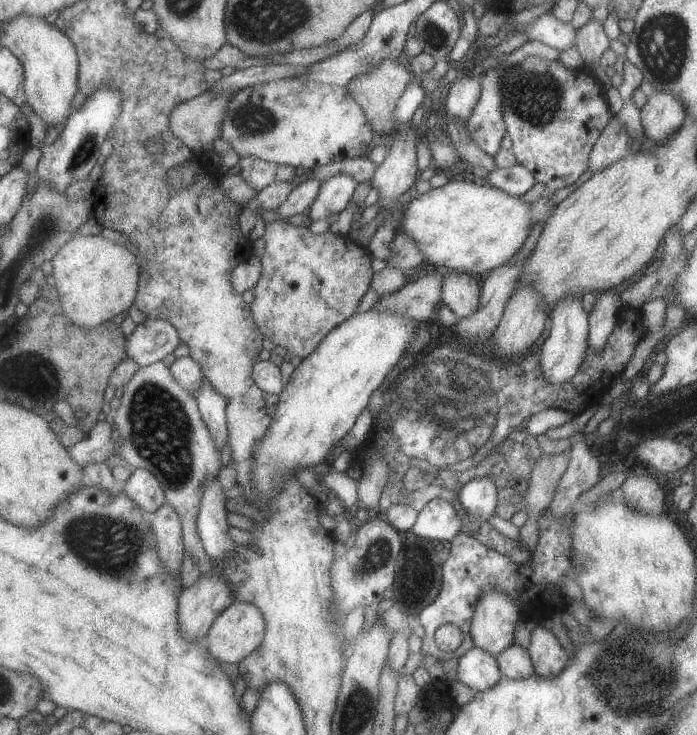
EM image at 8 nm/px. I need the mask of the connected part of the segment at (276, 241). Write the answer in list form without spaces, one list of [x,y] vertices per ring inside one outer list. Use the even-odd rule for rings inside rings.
[[[275,219],[273,222],[265,223],[265,232],[262,236],[265,241],[265,252],[260,256],[261,260],[261,278],[257,280],[256,286],[253,286],[253,302],[250,304],[251,315],[253,316],[253,321],[257,324],[257,328],[263,337],[268,338],[273,345],[280,346],[287,351],[288,357],[296,356],[300,359],[305,359],[315,348],[317,344],[321,342],[323,338],[329,333],[329,330],[335,328],[340,323],[343,323],[347,318],[350,318],[355,312],[356,308],[360,303],[361,297],[369,289],[369,280],[373,276],[373,271],[371,270],[371,256],[369,252],[362,246],[352,241],[347,235],[337,235],[327,232],[325,234],[319,234],[315,236],[311,234],[306,226],[301,227],[291,226],[287,221],[281,221],[280,219]]]

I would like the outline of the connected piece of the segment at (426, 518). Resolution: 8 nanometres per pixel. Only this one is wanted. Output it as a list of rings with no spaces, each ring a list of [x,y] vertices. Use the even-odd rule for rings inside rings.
[[[439,496],[417,512],[416,522],[409,532],[417,537],[449,543],[459,534],[460,527],[461,522],[451,504]]]

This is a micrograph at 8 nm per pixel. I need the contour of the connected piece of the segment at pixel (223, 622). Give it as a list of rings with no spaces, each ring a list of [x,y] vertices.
[[[234,601],[213,620],[207,632],[205,646],[209,650],[209,654],[218,662],[238,664],[247,657],[247,654],[261,645],[266,627],[261,612],[255,606],[250,603]]]

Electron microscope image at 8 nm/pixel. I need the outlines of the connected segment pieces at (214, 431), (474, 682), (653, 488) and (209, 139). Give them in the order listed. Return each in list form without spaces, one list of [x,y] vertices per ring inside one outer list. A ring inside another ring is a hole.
[[[205,379],[201,382],[199,390],[195,390],[194,398],[203,424],[205,424],[209,434],[211,434],[211,438],[213,438],[215,450],[220,452],[220,449],[225,444],[225,440],[228,440],[224,416],[225,398],[219,396],[219,392],[213,390]]]
[[[478,647],[469,648],[458,659],[457,681],[473,691],[491,688],[501,676],[495,657]]]
[[[629,476],[621,484],[618,493],[621,499],[641,514],[662,514],[666,512],[664,490],[661,480],[649,476]]]
[[[205,91],[196,98],[189,99],[187,102],[179,104],[179,106],[175,106],[171,110],[171,114],[169,114],[169,130],[194,153],[208,150],[211,148],[213,141],[220,138],[223,112],[225,112],[225,106],[227,106],[229,98],[233,98],[233,96],[235,96],[235,93],[223,96]]]

